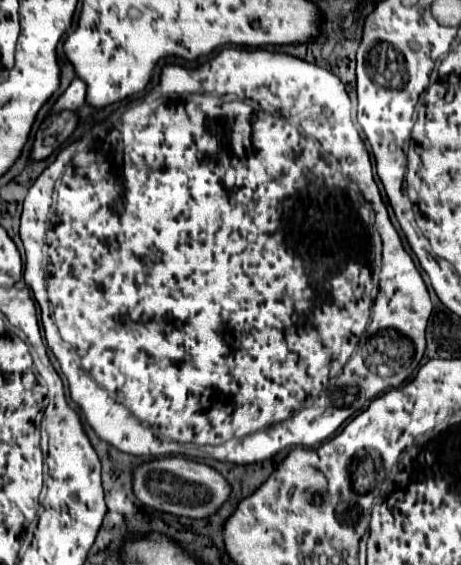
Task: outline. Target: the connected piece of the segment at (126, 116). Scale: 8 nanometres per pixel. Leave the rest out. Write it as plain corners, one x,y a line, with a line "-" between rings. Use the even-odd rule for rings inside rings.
224,48
210,64
202,66
200,70
176,64
164,66
160,84
154,86
154,90
148,96
126,104
124,112
120,110
114,112
114,128
112,124
110,128
98,128
98,126
100,124
96,124
92,132
88,132
78,142
70,144
66,150
60,150
56,162
48,166
40,174
40,178
32,184
32,192
28,192
24,200
20,238
26,250
24,280
34,292
35,301
41,309
40,315
47,345
60,362
60,370
68,380
70,398
78,404
84,419
102,440
106,440
120,452
152,458
168,454
206,456
203,449
200,448
202,452
198,452
196,445
199,447
218,445
220,460
236,464
254,464
268,460
276,452
290,446
320,444
322,440
330,438
344,420
362,412
372,398
376,398
388,388
402,386
412,376
426,350
426,327
432,314
432,301
412,256
404,250
402,240
388,218
380,190
372,176
372,164
366,144
352,122
350,98
346,94
344,84
332,72
280,52
260,48
256,50
-
238,98
256,102
262,108
262,112
254,112
254,108
246,112
246,108
242,108
242,116
238,116
-
288,120
300,124
308,136
302,136
302,132
298,132
298,128
294,128
294,124
290,124
-
362,198
368,204
372,204
376,212
376,224
384,244
382,268
378,274
378,294
374,300
372,300
374,280
370,270
372,218
-
274,216
284,218
284,222
288,222
290,228
298,228
298,232
286,234
286,228
282,228
282,220
274,220
-
46,222
54,222
54,228
50,228
50,232
46,232
-
44,242
48,244
46,274
44,274
44,252
42,252
-
118,276
128,276
126,292
122,290
124,282
122,280
118,282
-
378,348
394,348
392,362
390,356
386,356
384,350
380,352

